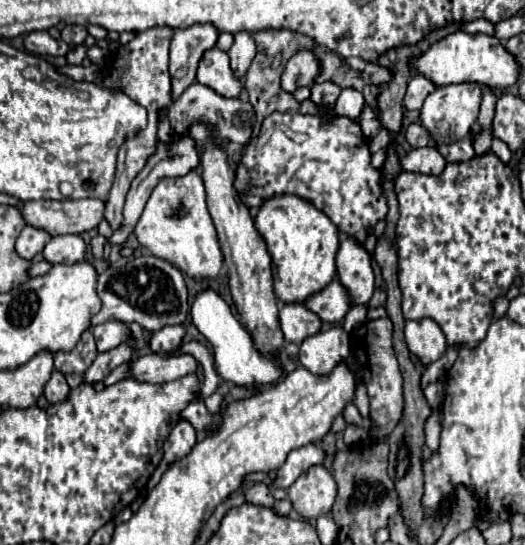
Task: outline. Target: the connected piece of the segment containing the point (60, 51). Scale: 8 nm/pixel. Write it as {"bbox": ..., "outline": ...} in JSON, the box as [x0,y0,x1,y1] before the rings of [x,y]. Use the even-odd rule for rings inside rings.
{"bbox":[24,31,70,57],"outline":[[[32,31],[24,39],[26,51],[42,57],[64,57],[70,51],[70,45],[48,35],[48,31]]]}

